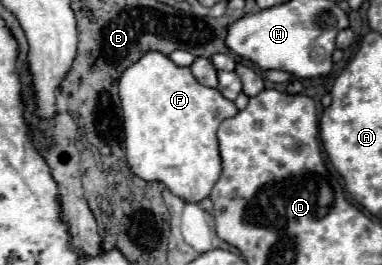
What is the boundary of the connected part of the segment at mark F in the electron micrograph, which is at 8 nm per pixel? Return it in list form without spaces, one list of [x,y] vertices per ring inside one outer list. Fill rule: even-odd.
[[[157,50],[143,54],[137,62],[125,68],[119,80],[119,96],[123,104],[125,154],[131,170],[143,180],[163,182],[175,196],[181,196],[185,202],[201,202],[203,198],[207,198],[221,174],[217,128],[225,118],[237,114],[235,104],[223,98],[217,88],[199,84],[189,68],[173,64],[169,56]]]

